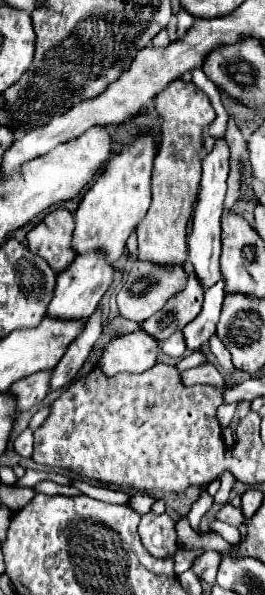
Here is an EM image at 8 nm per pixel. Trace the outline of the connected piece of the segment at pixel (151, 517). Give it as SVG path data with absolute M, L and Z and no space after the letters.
M144 514L138 526L138 534L144 548L154 558L172 558L178 550L174 520L168 514Z

